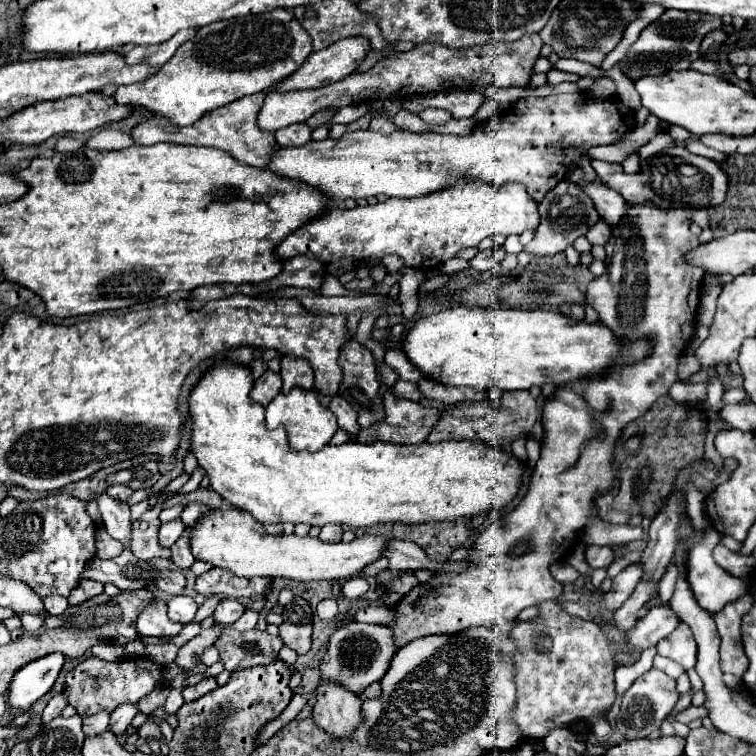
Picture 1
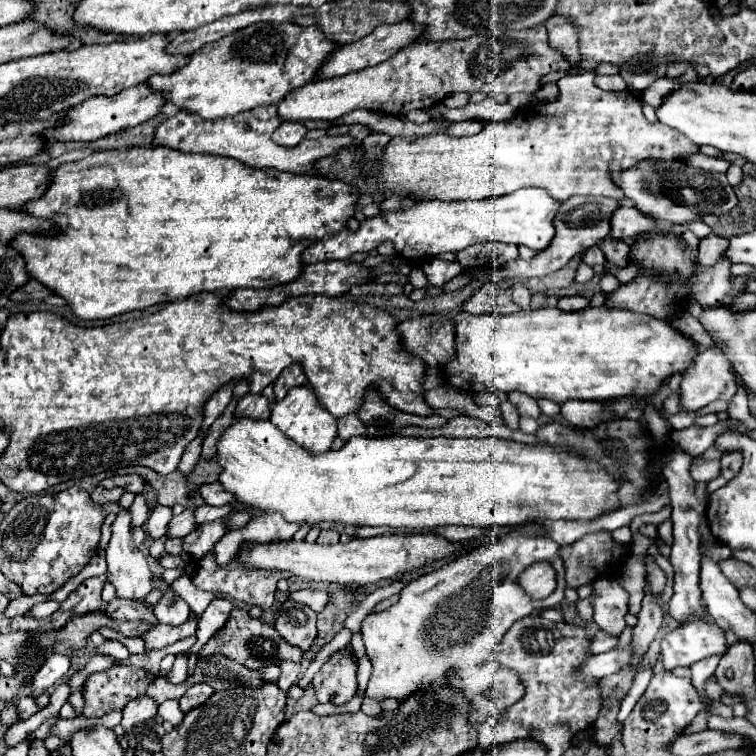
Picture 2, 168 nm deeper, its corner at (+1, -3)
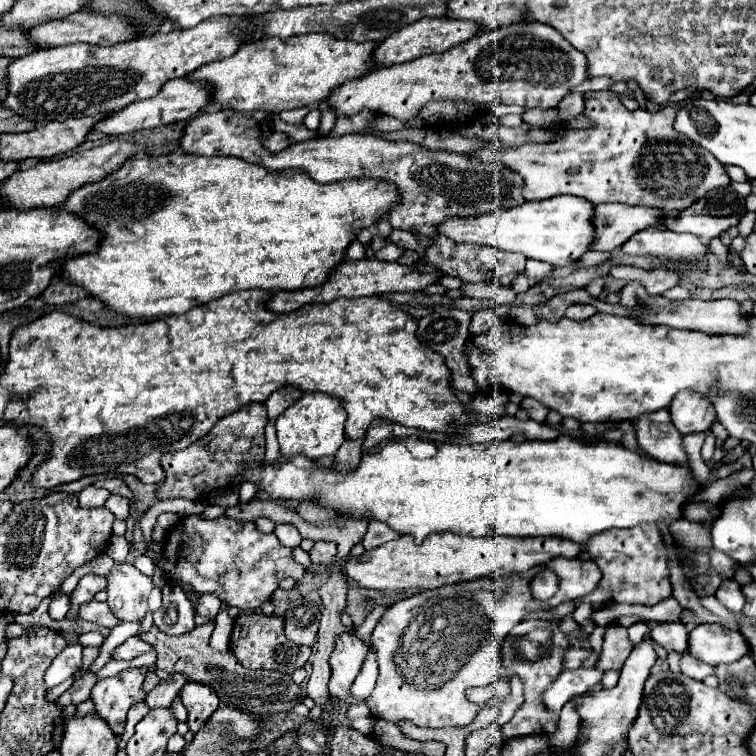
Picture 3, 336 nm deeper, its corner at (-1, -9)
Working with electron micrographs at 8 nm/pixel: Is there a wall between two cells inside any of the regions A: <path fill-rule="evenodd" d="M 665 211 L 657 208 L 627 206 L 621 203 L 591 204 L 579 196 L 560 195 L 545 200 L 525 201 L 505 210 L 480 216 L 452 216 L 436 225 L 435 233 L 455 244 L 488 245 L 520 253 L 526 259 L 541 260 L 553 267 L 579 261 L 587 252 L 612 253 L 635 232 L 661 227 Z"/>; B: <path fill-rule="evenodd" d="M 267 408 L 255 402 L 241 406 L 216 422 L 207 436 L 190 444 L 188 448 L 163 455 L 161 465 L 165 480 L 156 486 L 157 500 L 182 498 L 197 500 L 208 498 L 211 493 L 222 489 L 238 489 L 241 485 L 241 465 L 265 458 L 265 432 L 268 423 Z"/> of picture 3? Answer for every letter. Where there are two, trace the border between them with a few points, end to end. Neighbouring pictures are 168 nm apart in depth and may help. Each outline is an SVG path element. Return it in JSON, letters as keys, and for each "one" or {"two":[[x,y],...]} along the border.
{"A":{"two":[[595,205],[590,217],[593,235],[588,246],[589,250]]},"B":"one"}

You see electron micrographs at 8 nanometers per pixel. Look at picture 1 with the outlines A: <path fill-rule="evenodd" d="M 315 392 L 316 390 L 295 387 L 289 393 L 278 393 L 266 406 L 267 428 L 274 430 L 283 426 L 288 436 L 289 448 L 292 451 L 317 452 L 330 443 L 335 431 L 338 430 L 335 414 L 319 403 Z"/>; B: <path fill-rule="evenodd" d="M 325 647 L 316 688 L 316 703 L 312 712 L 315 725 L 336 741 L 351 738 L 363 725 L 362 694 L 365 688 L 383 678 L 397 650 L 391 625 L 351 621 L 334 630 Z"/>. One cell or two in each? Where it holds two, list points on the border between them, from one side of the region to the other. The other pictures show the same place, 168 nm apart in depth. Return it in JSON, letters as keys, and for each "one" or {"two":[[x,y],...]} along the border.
{"A":"one","B":{"two":[[319,684],[322,682],[336,682],[361,697]]}}

